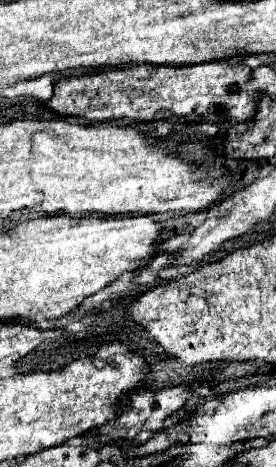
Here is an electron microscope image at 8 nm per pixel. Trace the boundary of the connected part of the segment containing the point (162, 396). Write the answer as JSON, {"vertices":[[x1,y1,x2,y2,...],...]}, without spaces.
{"vertices":[[179,384,173,388,163,388,161,392,155,392,155,396,159,396,157,398,159,408,167,408,167,412,163,412,163,416,171,416,177,410,181,410,189,402,191,394,193,394,193,390,189,384]]}

